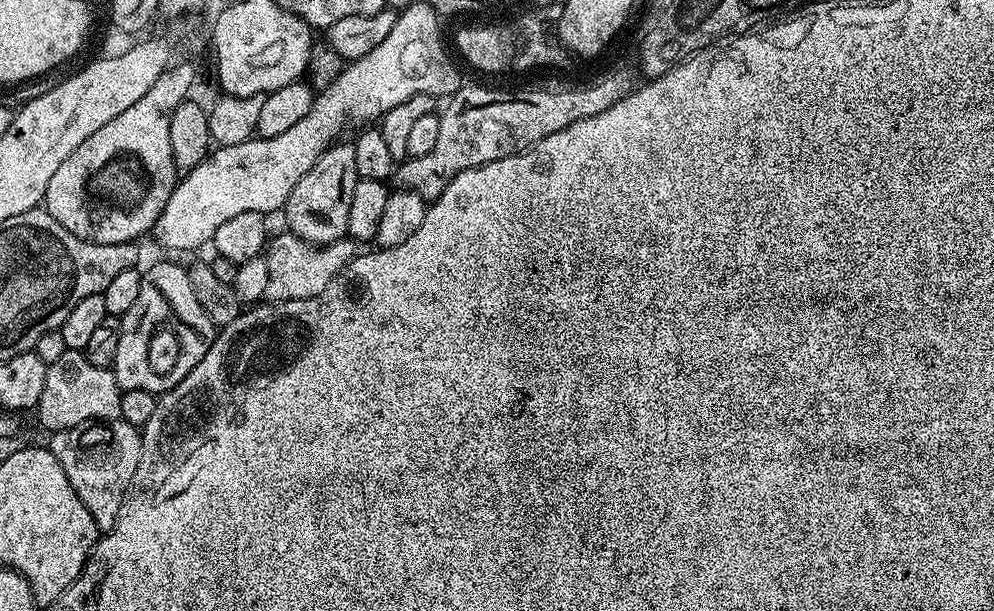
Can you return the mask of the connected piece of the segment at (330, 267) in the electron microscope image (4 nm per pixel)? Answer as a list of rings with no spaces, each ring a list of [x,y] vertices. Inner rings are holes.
[[[281,231],[281,236],[273,235],[266,245],[268,262],[268,285],[264,291],[269,301],[305,300],[321,296],[330,282],[344,268],[347,268],[358,248],[351,239],[341,238],[333,244],[319,246],[308,244],[293,232]]]

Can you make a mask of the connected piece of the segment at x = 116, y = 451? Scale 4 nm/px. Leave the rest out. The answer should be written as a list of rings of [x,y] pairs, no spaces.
[[[122,419],[89,422],[51,433],[50,439],[54,458],[58,458],[66,478],[70,478],[74,494],[82,498],[82,506],[90,510],[90,518],[94,518],[97,529],[112,528],[118,518],[118,510],[122,510],[124,497],[132,486],[132,479],[140,461],[141,429],[130,426]]]

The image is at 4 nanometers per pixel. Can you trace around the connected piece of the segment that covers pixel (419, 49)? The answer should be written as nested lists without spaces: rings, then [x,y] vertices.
[[[409,3],[397,15],[394,30],[370,54],[344,66],[336,80],[313,99],[310,114],[290,126],[290,130],[271,138],[249,138],[234,146],[213,147],[208,159],[177,179],[175,190],[156,220],[157,242],[176,252],[188,252],[207,245],[226,218],[247,212],[279,213],[294,186],[337,139],[336,131],[344,119],[360,124],[356,126],[368,126],[394,106],[402,106],[406,98],[414,98],[414,94],[447,98],[457,92],[462,80],[444,53],[440,23],[441,17],[433,5],[431,8],[428,4]]]

